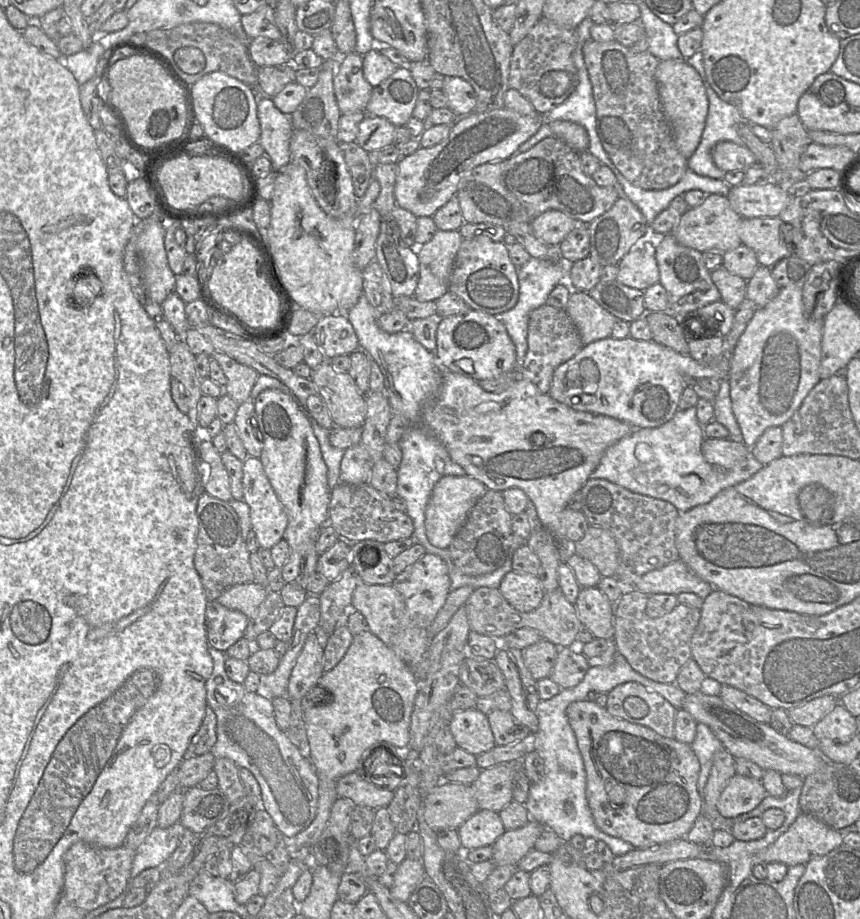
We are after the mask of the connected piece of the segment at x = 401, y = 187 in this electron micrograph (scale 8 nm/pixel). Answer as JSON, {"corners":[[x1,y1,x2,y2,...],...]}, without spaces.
{"corners":[[505,107,484,113,472,112,459,117,447,138,438,144,420,147,397,163,394,196,396,204,416,217,433,217,452,197,459,184,475,167,502,162,517,154,519,146,533,136,544,122,544,116,525,116]]}

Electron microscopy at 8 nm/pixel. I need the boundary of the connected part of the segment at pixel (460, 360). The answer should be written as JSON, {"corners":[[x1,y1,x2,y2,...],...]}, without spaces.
{"corners":[[471,309,466,314,440,320,434,354,439,365,445,370,482,381,513,371,516,348,505,325,496,316]]}

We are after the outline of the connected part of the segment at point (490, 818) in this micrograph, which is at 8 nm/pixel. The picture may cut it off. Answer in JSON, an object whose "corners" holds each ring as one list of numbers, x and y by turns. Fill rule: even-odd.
{"corners":[[479,810,458,828,462,850,492,846,505,832,498,812]]}

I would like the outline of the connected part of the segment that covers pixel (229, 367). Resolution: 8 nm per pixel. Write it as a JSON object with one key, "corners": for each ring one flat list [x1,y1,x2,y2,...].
{"corners":[[215,351,211,358,219,363,227,378,226,385,220,386,221,396,227,394,238,404,246,402,260,374,221,352]]}

